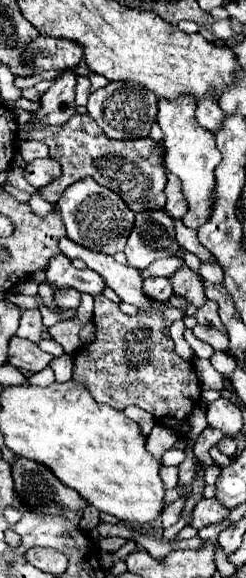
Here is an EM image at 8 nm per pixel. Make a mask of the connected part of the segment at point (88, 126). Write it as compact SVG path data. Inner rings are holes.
M76 113L72 119L68 119L68 123L56 127L32 127L32 121L22 123L20 127L24 131L24 139L44 141L50 147L50 157L54 157L62 167L62 175L40 189L40 195L46 201L56 203L62 191L68 185L72 185L76 179L94 177L100 185L116 191L134 213L152 211L152 209L164 211L164 187L168 179L166 179L164 151L160 141L154 141L150 137L124 139L124 141L108 139L88 113L86 115Z

